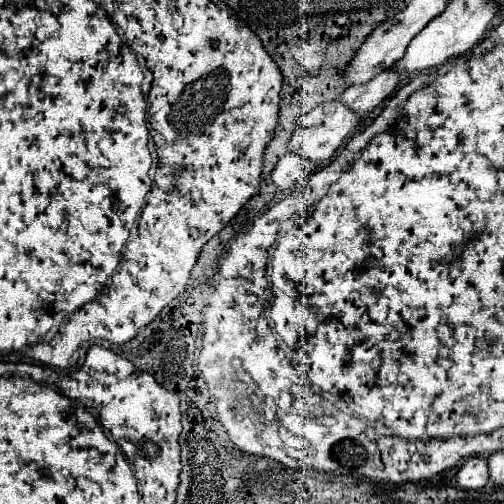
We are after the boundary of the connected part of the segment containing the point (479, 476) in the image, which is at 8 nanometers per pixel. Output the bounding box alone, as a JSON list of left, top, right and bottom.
[455,456,489,490]

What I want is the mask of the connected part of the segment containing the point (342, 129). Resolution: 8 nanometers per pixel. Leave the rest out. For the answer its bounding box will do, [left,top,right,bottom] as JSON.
[287,100,361,164]

